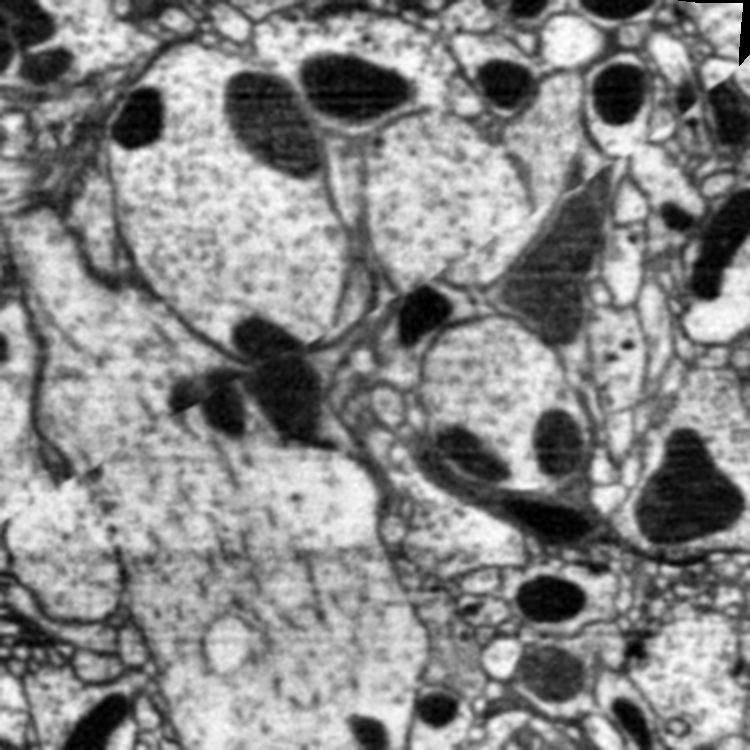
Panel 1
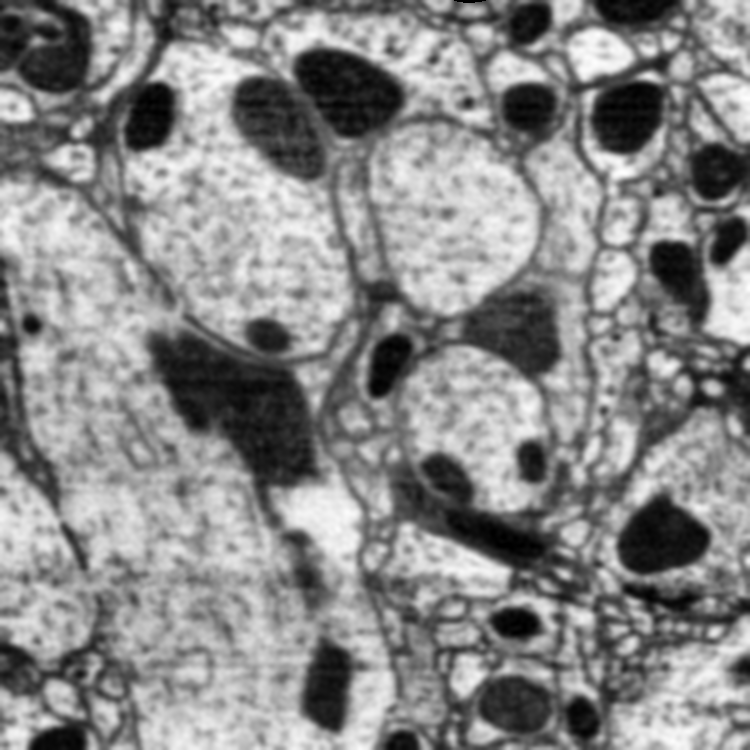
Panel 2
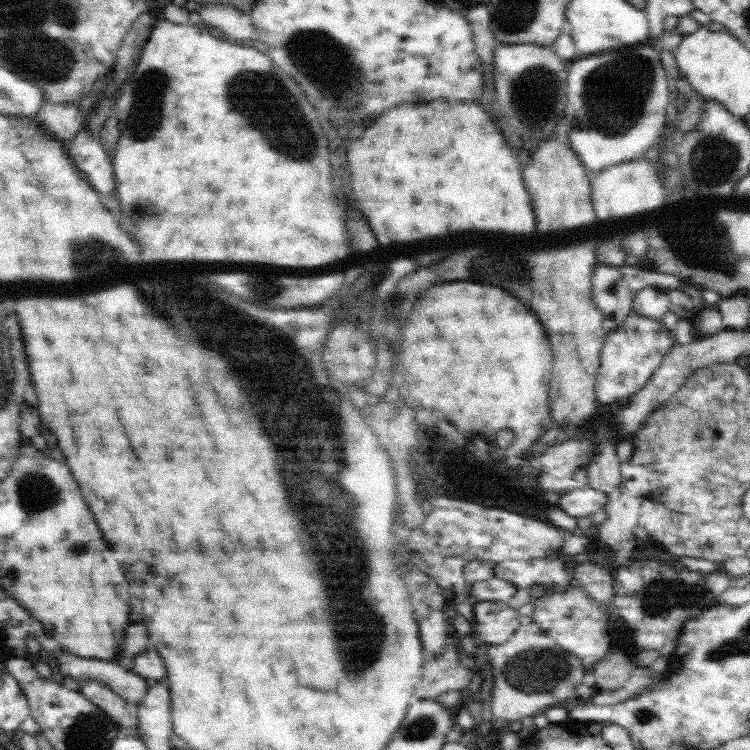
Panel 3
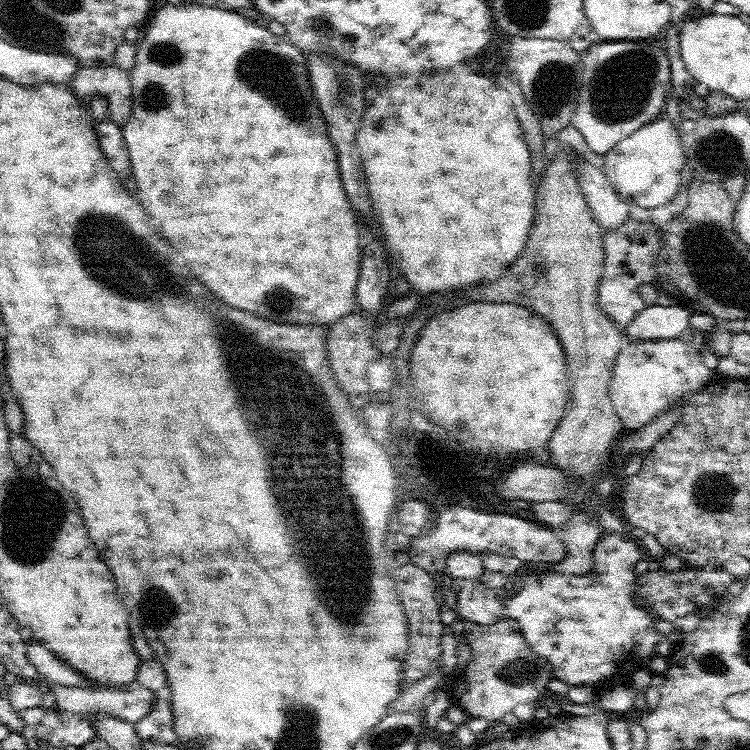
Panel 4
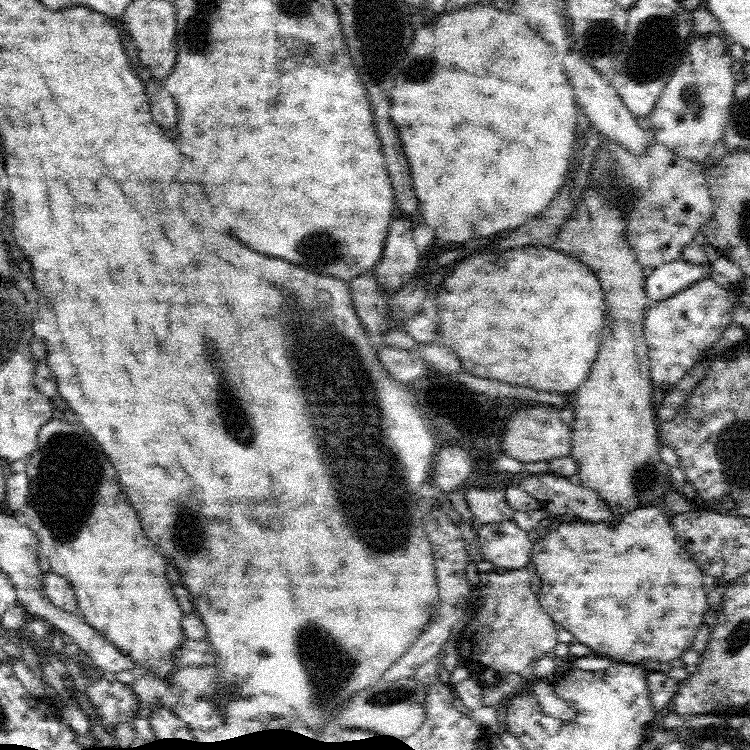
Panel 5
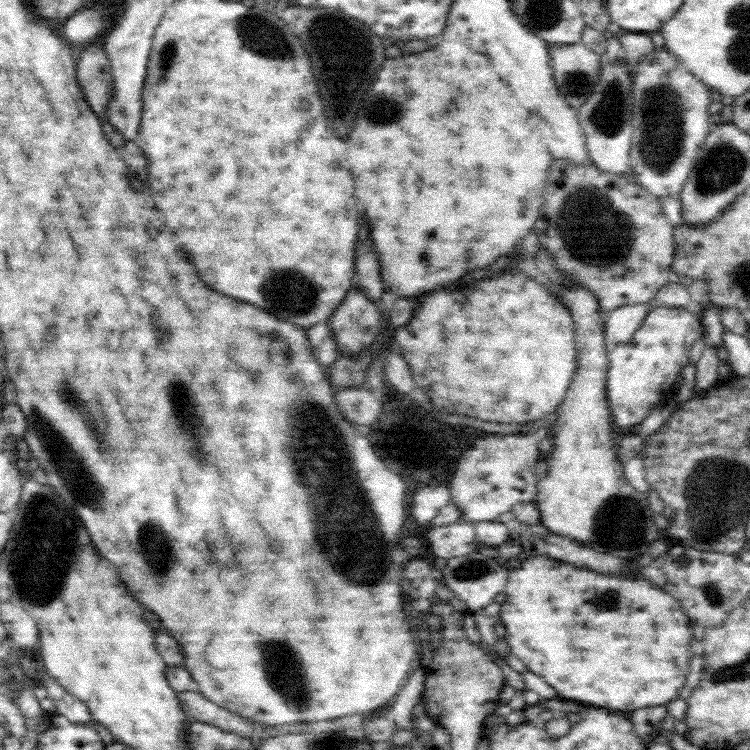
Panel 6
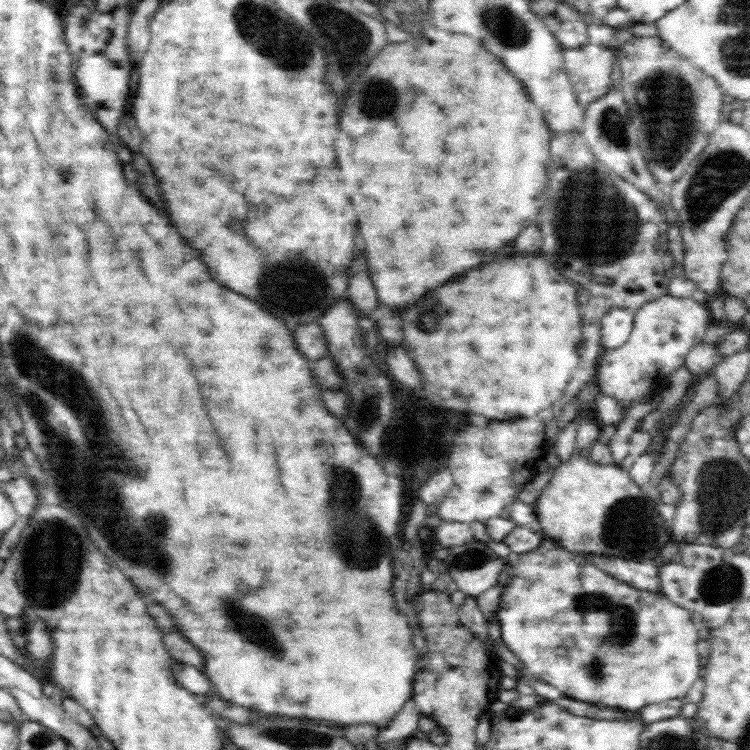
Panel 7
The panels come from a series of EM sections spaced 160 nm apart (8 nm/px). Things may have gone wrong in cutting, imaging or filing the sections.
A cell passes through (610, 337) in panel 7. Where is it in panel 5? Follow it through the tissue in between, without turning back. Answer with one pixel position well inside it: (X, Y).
(665, 282)

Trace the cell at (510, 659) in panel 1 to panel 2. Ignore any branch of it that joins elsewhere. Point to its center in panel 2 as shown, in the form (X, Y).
(470, 672)

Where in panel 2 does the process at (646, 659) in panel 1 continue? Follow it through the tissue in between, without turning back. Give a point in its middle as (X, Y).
(673, 731)

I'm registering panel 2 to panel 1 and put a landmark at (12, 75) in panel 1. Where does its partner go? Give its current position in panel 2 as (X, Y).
(23, 79)

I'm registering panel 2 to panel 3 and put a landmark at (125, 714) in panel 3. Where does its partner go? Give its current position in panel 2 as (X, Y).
(96, 736)

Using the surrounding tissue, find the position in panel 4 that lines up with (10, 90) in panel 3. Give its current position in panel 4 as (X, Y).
(18, 76)

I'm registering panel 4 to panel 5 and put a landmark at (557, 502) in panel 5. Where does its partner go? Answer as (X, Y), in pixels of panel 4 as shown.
(527, 547)

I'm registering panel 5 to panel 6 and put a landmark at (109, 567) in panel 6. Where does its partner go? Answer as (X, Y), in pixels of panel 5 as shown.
(138, 516)

